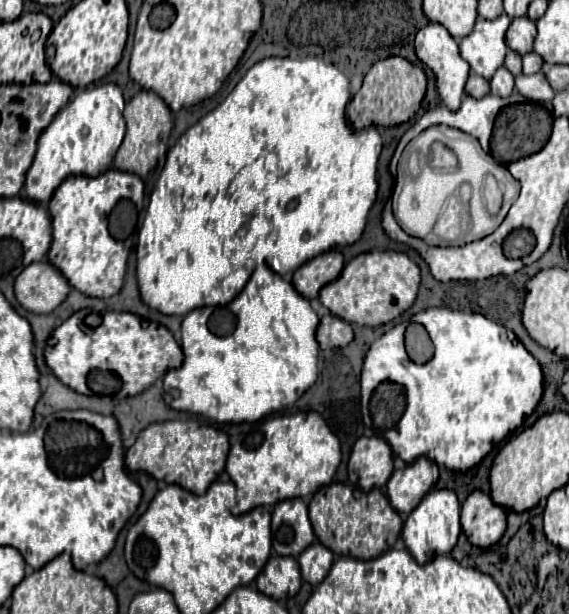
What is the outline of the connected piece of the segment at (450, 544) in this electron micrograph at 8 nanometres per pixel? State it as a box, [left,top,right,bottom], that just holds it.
[402,490,461,564]

